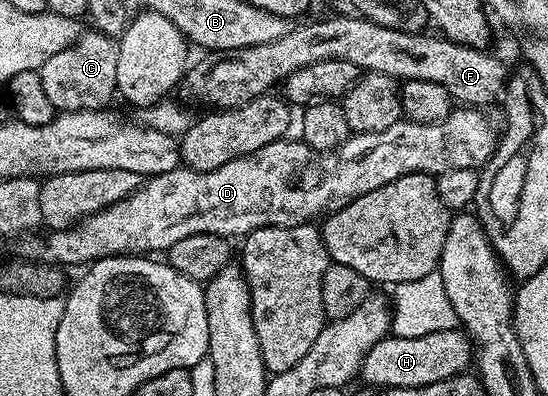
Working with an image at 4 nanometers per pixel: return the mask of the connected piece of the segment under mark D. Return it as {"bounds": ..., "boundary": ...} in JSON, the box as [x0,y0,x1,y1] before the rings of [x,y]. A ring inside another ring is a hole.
{"bounds":[22,106,497,265],"boundary":[[[464,106],[462,109],[452,110],[441,121],[436,123],[417,123],[414,121],[400,121],[389,125],[389,129],[381,129],[380,131],[360,131],[352,134],[350,139],[346,139],[340,143],[338,148],[333,151],[318,151],[313,149],[309,144],[296,141],[290,143],[290,138],[284,137],[273,141],[269,145],[265,145],[261,149],[257,149],[253,153],[249,153],[245,157],[237,157],[233,161],[229,161],[225,165],[221,165],[212,171],[195,171],[186,165],[175,167],[169,173],[161,173],[160,175],[150,176],[139,188],[129,197],[125,197],[121,201],[117,201],[113,205],[109,205],[105,209],[101,209],[92,215],[86,215],[85,218],[79,220],[74,227],[65,227],[62,230],[52,230],[48,239],[31,239],[35,237],[27,237],[22,240],[23,247],[28,251],[28,256],[34,257],[36,260],[45,263],[57,263],[60,265],[68,265],[67,263],[84,263],[90,265],[96,260],[103,259],[107,256],[138,256],[140,253],[155,253],[151,251],[159,251],[165,253],[173,245],[177,245],[177,241],[181,241],[184,237],[193,237],[197,233],[205,233],[206,235],[221,235],[224,237],[245,237],[253,229],[261,229],[262,227],[272,227],[273,225],[297,225],[298,223],[310,223],[318,220],[320,217],[326,216],[328,213],[340,211],[345,205],[349,205],[357,197],[365,197],[365,193],[373,193],[373,189],[381,189],[381,185],[389,185],[389,181],[397,181],[397,177],[405,177],[409,173],[421,173],[422,175],[438,176],[441,173],[449,173],[451,169],[479,169],[487,164],[492,155],[495,154],[497,148],[497,131],[491,128],[491,123],[486,119],[482,110]]]}

